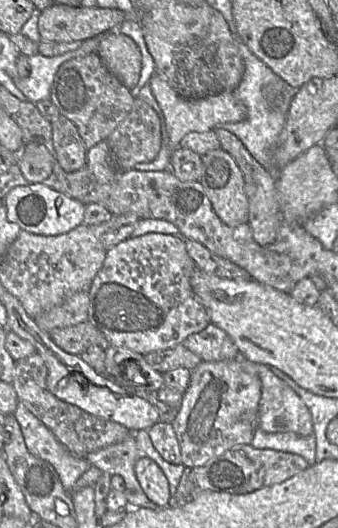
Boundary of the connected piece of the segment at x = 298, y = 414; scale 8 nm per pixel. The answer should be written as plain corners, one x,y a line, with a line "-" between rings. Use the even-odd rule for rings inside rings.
243,360
242,367
246,372
256,374
261,381
261,398
258,405
258,427
266,433
295,432
301,436
313,434
311,413
299,395
283,380
278,378
268,365
-
277,417
286,419
285,425
277,425

